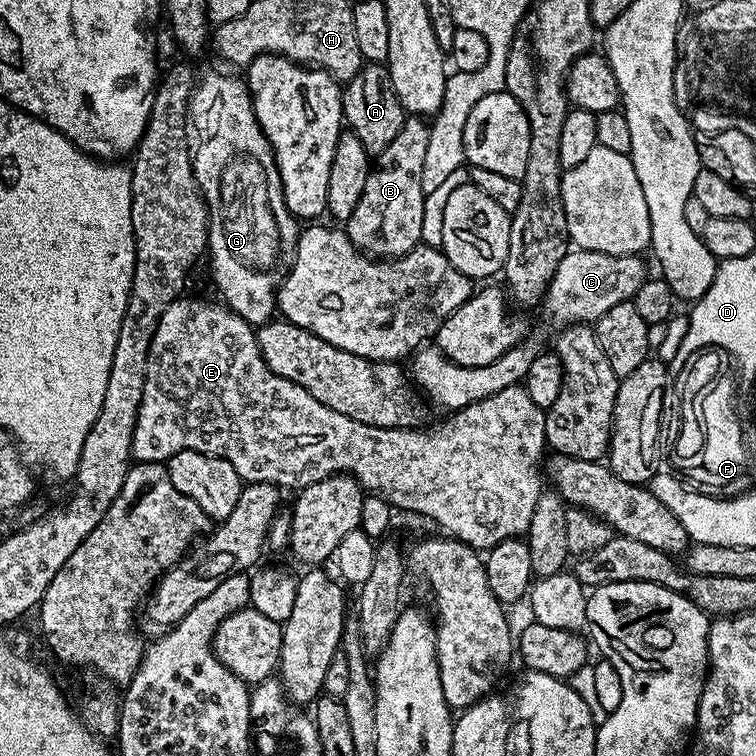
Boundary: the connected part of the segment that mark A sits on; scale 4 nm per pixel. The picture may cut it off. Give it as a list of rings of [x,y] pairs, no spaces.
[[[365,63],[355,78],[347,81],[342,99],[343,119],[347,127],[360,139],[369,157],[379,156],[382,150],[386,150],[386,146],[390,146],[390,142],[394,142],[406,119],[404,107],[398,102],[398,94],[394,94],[387,67],[384,64]]]

